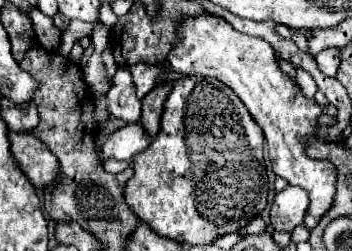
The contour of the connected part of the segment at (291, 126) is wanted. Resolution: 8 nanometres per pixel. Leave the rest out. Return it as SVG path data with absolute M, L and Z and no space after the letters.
M220 16L186 18L178 32L178 42L168 54L166 64L180 74L200 74L224 82L244 102L252 118L264 130L272 170L292 186L300 186L310 196L304 224L312 230L318 226L324 212L330 210L336 194L336 166L328 160L314 160L306 154L308 140L314 136L318 118L322 114L336 114L330 104L322 108L314 98L304 98L298 84L294 84L276 64L276 54L266 40L246 36L234 30Z

